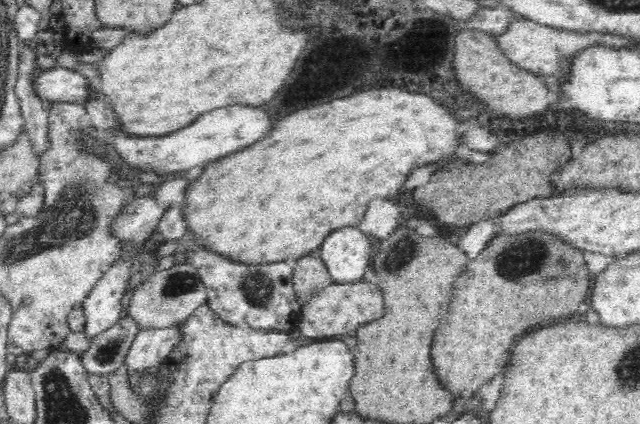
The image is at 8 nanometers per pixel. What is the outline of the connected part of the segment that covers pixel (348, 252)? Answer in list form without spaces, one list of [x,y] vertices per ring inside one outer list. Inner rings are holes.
[[[342,227],[332,231],[320,248],[334,282],[344,284],[364,280],[370,266],[370,236],[359,227]]]

